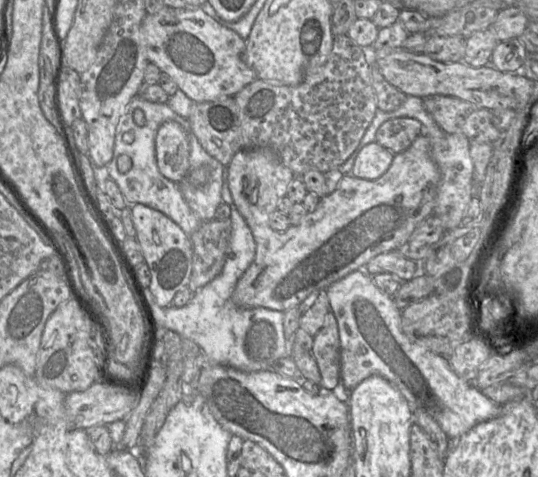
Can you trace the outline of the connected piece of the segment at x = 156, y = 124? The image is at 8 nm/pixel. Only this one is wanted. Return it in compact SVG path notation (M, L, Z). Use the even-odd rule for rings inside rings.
M138 96L132 98L125 108L116 126L114 152L111 161L104 167L104 174L111 178L119 187L127 204L143 204L158 210L173 220L188 236L192 235L202 223L185 201L179 187L165 178L159 171L155 156L155 138L159 127L166 121L178 122L186 133L193 133L186 118L175 113L168 105L146 101ZM136 109L143 111L146 122L144 126L138 126L133 119ZM125 132L134 133L134 141L126 144L122 137ZM120 155L127 155L132 160L132 167L126 173L120 173L117 168L117 160Z

